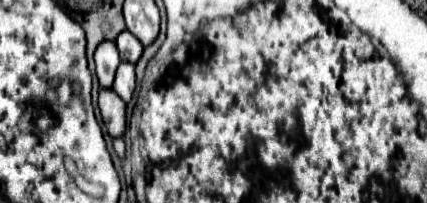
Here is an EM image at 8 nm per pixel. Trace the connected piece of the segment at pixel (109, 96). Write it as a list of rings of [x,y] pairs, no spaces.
[[[101,88],[99,92],[99,108],[103,122],[109,130],[111,136],[123,136],[125,124],[127,124],[127,112],[125,112],[125,102],[113,88]]]

